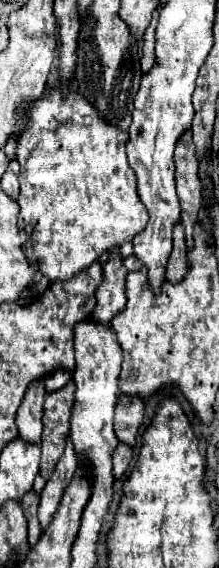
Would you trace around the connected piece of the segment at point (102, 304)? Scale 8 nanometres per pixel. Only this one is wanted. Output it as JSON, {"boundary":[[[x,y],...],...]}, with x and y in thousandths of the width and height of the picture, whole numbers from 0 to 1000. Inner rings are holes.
{"boundary":[[[539,437],[502,447],[502,458],[475,465],[475,493],[438,514],[438,542],[420,549],[420,567],[493,574],[502,563],[575,542],[575,482]]]}

